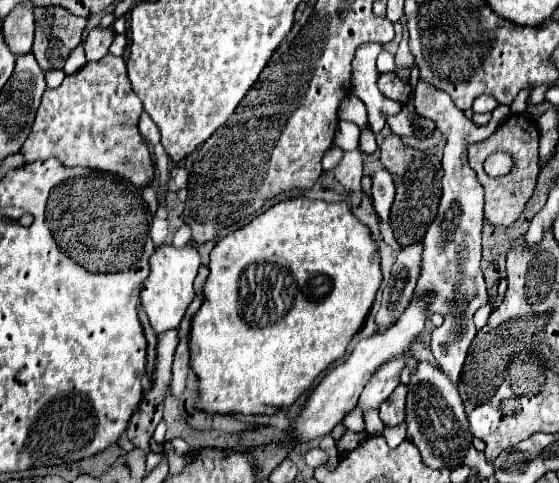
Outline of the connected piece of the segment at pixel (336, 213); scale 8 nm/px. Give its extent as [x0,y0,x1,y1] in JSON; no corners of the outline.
[190,197,382,415]

